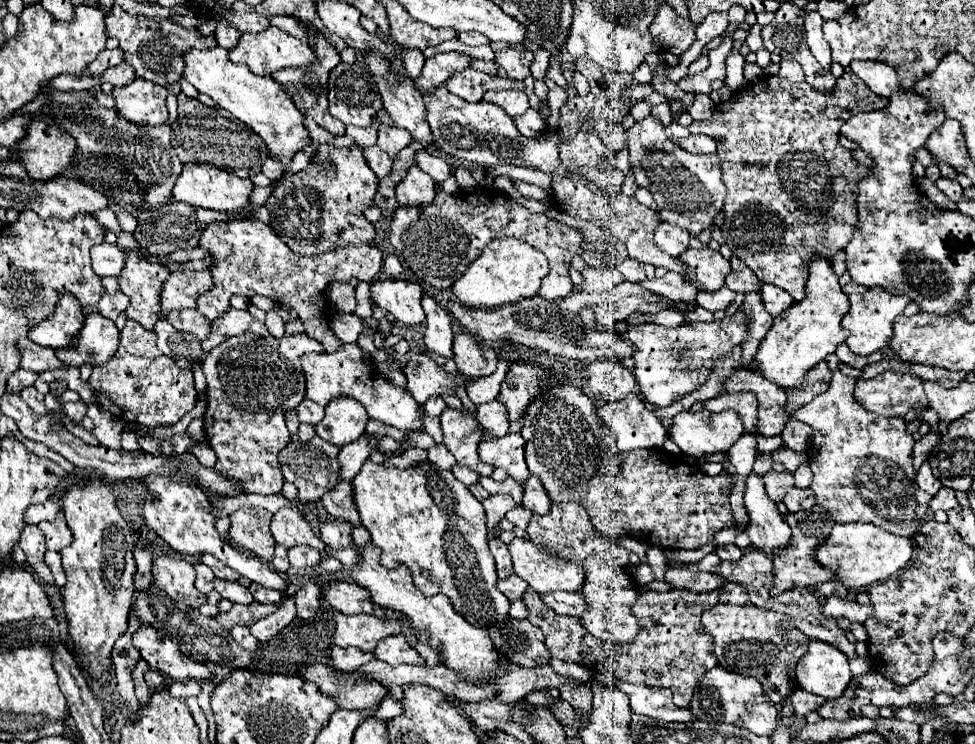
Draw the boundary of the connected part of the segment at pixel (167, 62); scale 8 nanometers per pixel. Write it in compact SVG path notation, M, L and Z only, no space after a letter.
M113 6L105 22L107 34L119 40L119 48L125 52L125 62L133 66L135 76L161 86L177 84L183 78L183 52L189 52L191 48L205 50L217 46L215 36L203 36L199 30L183 28L173 20L151 20L143 16L131 16L119 6Z

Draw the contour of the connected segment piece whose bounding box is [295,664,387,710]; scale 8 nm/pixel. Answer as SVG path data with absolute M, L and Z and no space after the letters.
M313 664L307 668L301 668L295 672L297 676L311 680L319 686L319 692L323 696L331 696L339 702L339 708L373 708L377 702L381 702L387 696L387 688L373 680L363 680L361 676L341 674L331 670L325 664Z

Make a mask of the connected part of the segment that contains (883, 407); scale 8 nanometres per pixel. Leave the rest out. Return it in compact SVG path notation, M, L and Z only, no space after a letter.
M883 372L875 378L855 382L855 402L879 416L903 418L909 410L927 408L923 382L917 376Z

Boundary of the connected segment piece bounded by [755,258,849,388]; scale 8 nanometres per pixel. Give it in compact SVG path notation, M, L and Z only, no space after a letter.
M815 258L809 264L805 300L793 304L787 312L773 318L771 330L761 340L759 350L755 354L755 362L759 364L757 372L761 372L767 380L775 382L781 388L799 386L803 382L803 376L815 364L819 364L827 354L835 352L841 342L845 342L841 320L847 312L849 300L837 282L837 274L831 268L831 260Z

